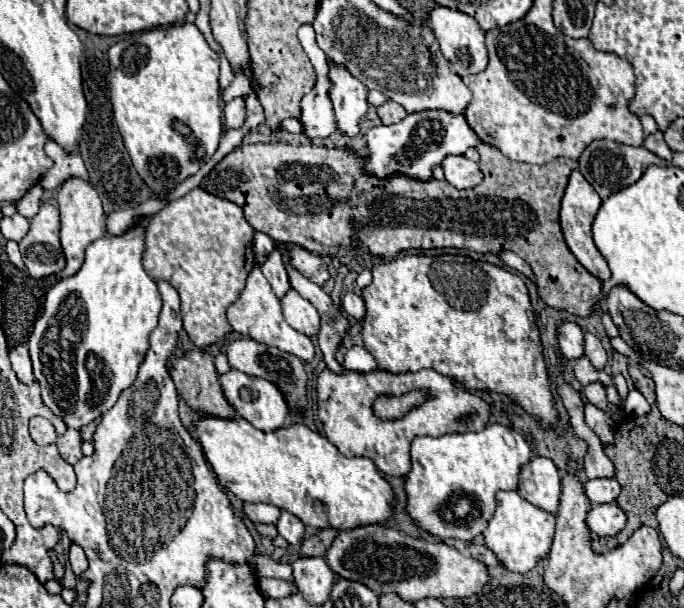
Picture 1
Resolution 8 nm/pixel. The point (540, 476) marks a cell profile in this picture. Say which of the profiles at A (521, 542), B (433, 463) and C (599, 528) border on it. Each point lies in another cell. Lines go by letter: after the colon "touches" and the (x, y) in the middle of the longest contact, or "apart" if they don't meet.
A: touches (533, 504)
B: touches (521, 471)
C: apart

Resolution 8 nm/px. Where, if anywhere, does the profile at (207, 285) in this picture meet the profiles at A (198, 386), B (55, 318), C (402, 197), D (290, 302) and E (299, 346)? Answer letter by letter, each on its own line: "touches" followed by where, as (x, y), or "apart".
A: touches (200, 348)
B: touches (142, 254)
C: touches (233, 202)
D: apart
E: touches (237, 299)

